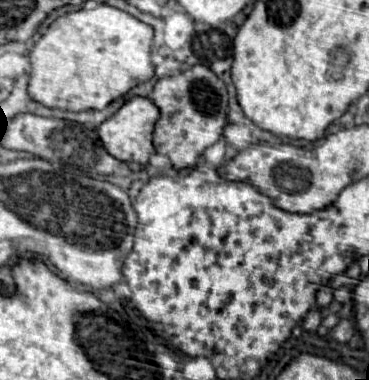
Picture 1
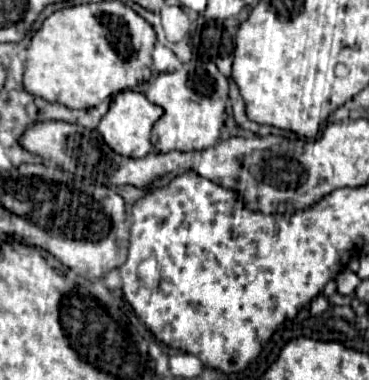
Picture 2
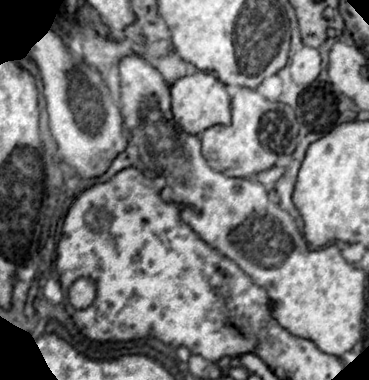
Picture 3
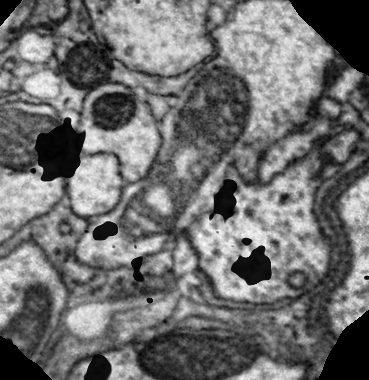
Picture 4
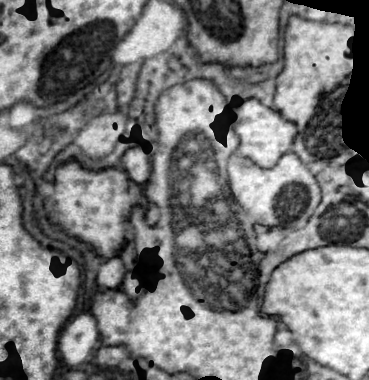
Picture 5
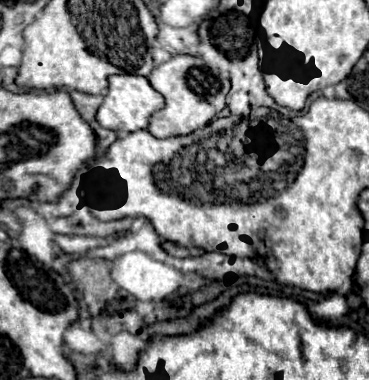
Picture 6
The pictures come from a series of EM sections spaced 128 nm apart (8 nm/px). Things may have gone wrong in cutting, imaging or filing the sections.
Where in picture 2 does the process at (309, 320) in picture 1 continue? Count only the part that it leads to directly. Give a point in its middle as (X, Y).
(321, 304)

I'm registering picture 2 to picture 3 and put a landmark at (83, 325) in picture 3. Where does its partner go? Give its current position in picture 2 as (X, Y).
(218, 356)

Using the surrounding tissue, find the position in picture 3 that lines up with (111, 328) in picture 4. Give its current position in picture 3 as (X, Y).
(58, 97)

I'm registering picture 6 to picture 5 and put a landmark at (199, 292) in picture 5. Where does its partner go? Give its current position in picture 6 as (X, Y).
(285, 178)

